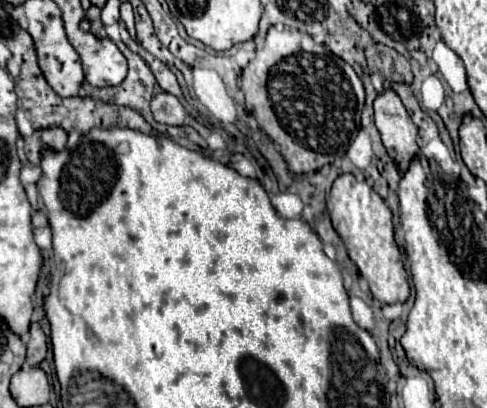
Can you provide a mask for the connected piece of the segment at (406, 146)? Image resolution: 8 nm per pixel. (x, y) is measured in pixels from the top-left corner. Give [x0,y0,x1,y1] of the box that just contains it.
[374,87,418,171]

